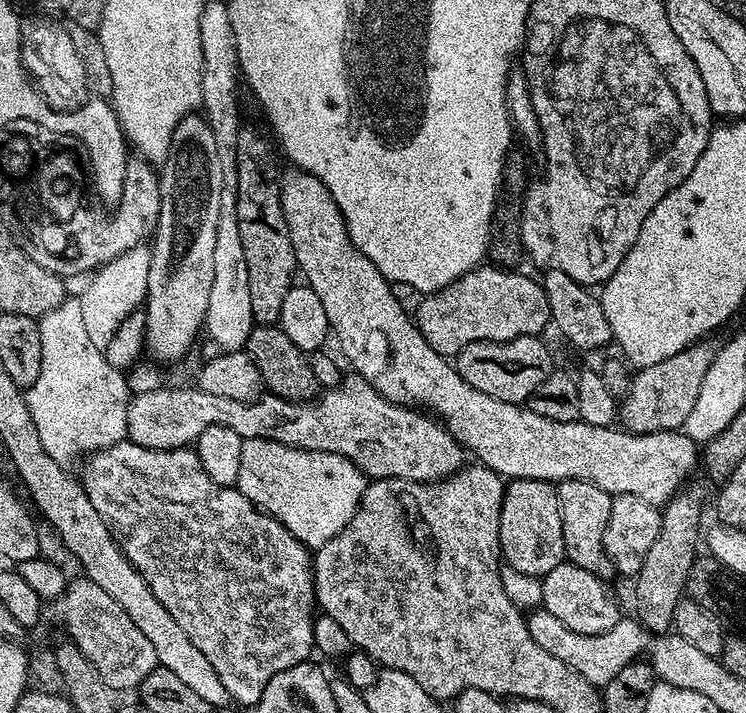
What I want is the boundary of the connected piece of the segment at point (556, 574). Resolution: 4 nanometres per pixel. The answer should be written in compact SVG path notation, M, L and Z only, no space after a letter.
M571 562L554 566L550 574L542 577L542 607L554 614L562 626L570 626L572 632L602 634L622 619L622 612L615 598L608 593L607 586L600 580L603 579L597 573L582 570Z

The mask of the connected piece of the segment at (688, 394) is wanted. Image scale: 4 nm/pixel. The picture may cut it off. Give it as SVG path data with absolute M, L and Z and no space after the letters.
M697 342L688 345L683 352L674 354L674 358L666 358L663 362L654 362L654 366L639 369L633 375L627 394L619 401L619 423L627 431L637 434L641 432L674 432L683 429L684 424L690 418L690 410L694 410L698 389L702 386L702 378L706 378L706 370L710 370L713 355L713 346L708 345L708 342Z

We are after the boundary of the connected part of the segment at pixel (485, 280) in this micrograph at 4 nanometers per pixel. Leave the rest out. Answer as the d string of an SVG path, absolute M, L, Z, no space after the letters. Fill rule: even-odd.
M477 266L471 268L464 276L459 276L454 282L450 282L442 290L429 292L423 297L420 309L414 312L416 326L419 328L422 338L439 356L445 358L455 357L466 346L470 346L479 340L493 340L494 342L506 342L519 336L541 335L544 327L549 327L552 315L550 306L546 302L543 283L539 279L531 280L523 276L520 270L509 270L499 266Z

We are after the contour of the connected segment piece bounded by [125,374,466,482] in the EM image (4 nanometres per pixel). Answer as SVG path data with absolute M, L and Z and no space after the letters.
M352 374L349 375L349 377L349 380L344 384L344 388L342 388L342 386L335 386L321 391L318 396L320 404L316 404L317 402L285 400L283 396L273 396L271 394L261 395L259 398L251 401L234 401L231 398L224 398L221 395L208 394L197 386L191 386L191 388L166 388L166 386L159 386L149 392L135 393L135 395L129 399L128 409L125 414L126 426L128 427L127 439L138 446L146 446L150 450L174 450L175 448L187 448L195 445L196 439L202 434L202 430L206 430L206 426L230 426L230 430L234 430L234 434L244 437L245 440L253 440L254 438L262 436L270 440L279 440L281 444L291 444L293 447L297 448L309 448L317 452L334 452L339 456L344 456L348 460L351 460L352 463L364 473L365 477L371 478L372 480L387 480L391 478L394 480L431 482L434 480L442 480L444 477L451 476L452 473L460 471L462 465L465 463L465 449L448 433L448 429L440 423L439 419L433 418L427 411L417 411L417 409L412 406L391 404L385 396L378 394L378 390L374 390L365 380L360 379L359 376Z

